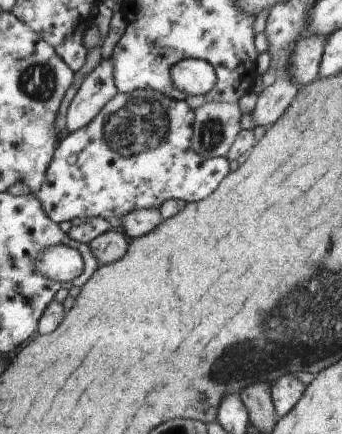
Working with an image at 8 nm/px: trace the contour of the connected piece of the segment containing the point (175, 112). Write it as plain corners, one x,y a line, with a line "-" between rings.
154,89
118,93
102,112
83,129
60,141
55,158
47,171
47,180
37,197
50,218
57,223
92,217
122,219
136,209
161,209
172,199
200,201
212,195
232,171
227,157
201,157
192,145
195,137
195,111
185,100
168,97

